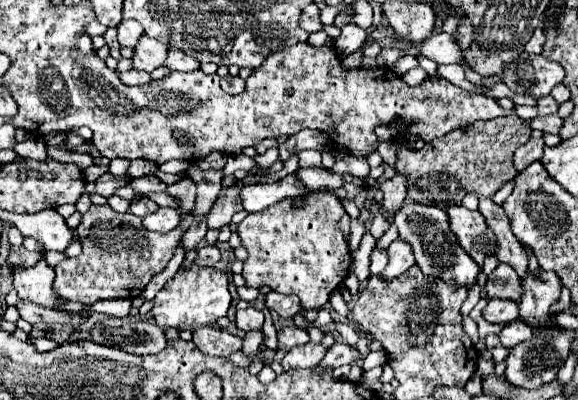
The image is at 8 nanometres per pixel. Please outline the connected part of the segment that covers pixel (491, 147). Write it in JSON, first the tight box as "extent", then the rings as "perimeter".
{"extent":[393,114,531,208],"perimeter":[[[509,114],[453,130],[442,138],[427,142],[421,150],[409,150],[405,144],[393,142],[397,148],[395,174],[407,178],[407,196],[419,204],[445,208],[461,204],[467,192],[491,198],[507,180],[517,176],[513,154],[529,138],[531,128],[527,136],[527,120],[521,120],[517,114]]]}

